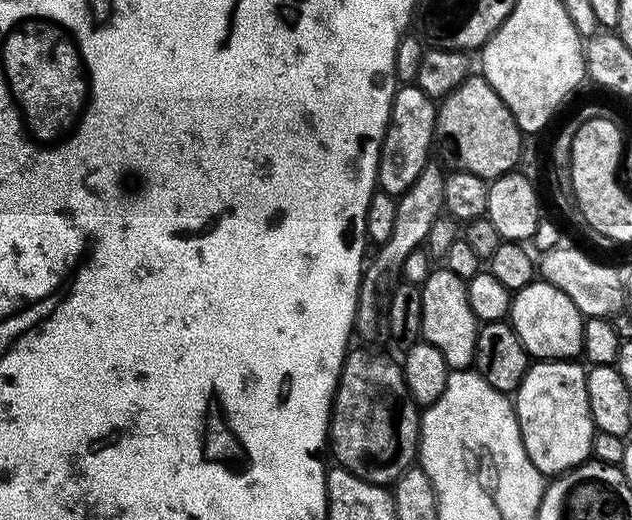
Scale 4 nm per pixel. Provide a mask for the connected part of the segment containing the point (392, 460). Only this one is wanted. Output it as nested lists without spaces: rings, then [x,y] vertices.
[[[356,349],[349,350],[344,361],[344,366],[340,369],[340,380],[336,386],[336,398],[332,401],[332,418],[328,425],[330,451],[332,447],[332,455],[336,458],[334,460],[339,466],[344,467],[350,473],[370,483],[383,485],[395,484],[396,478],[417,462],[420,449],[420,417],[421,412],[418,410],[417,404],[412,402],[412,397],[408,393],[408,386],[404,380],[404,372],[397,360],[395,363],[394,360],[387,359],[384,355],[371,355],[368,351],[356,351]]]

